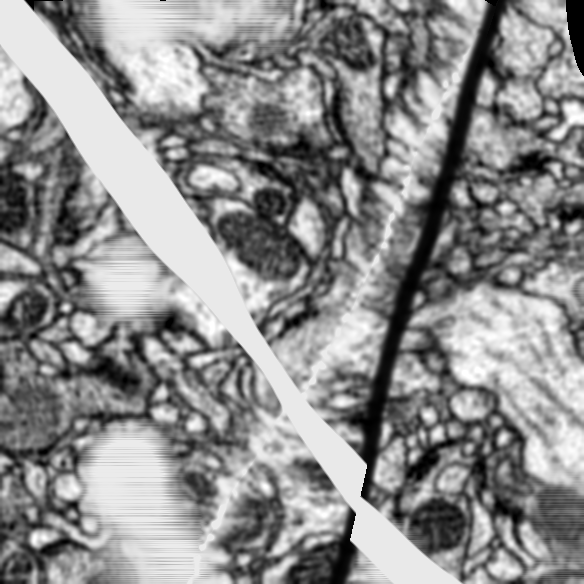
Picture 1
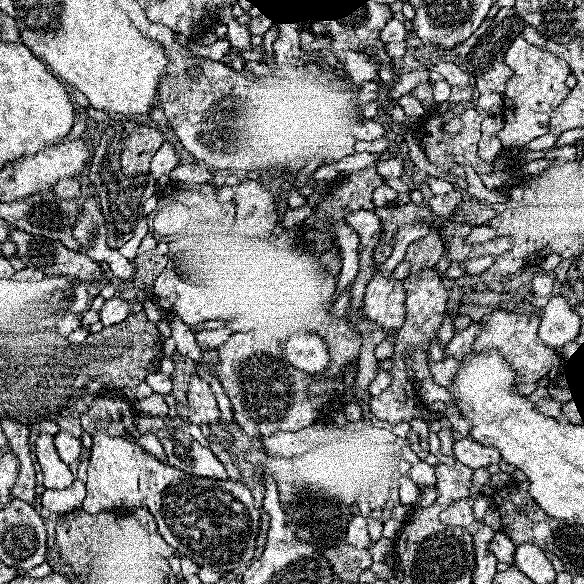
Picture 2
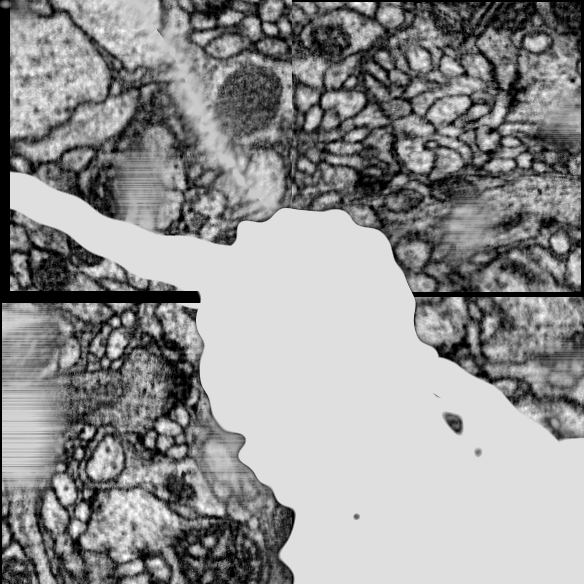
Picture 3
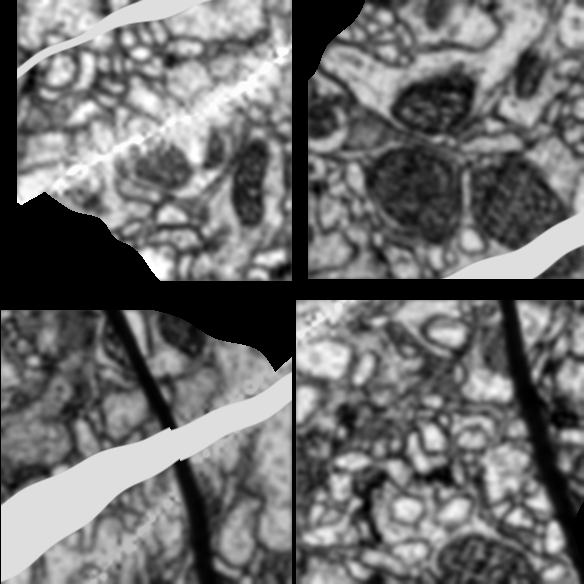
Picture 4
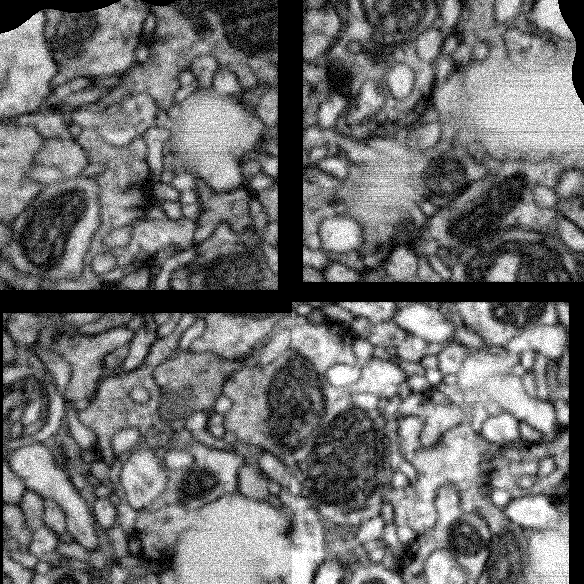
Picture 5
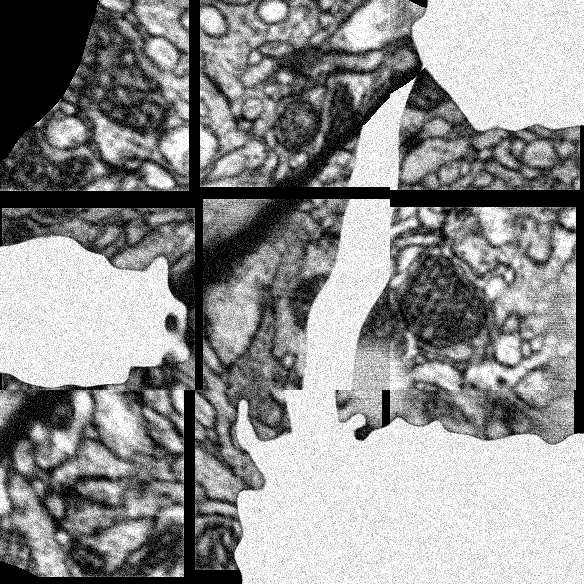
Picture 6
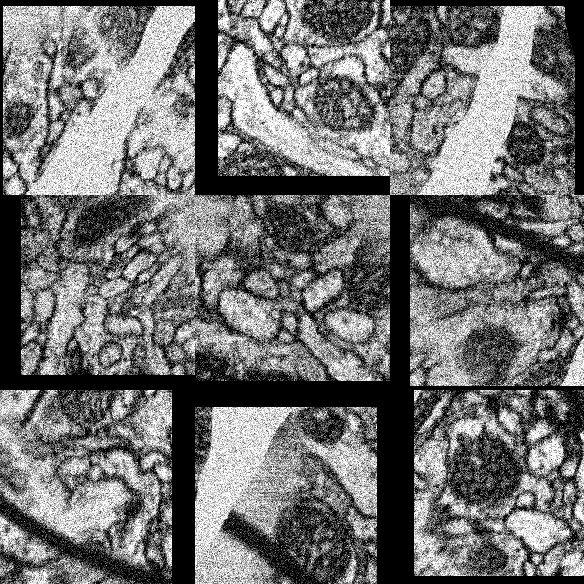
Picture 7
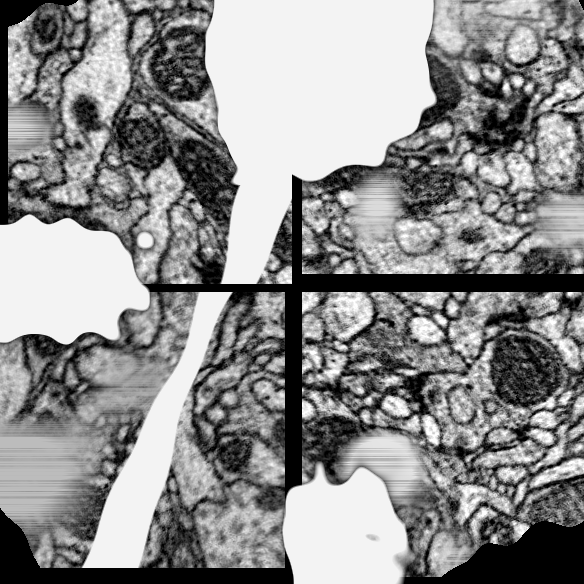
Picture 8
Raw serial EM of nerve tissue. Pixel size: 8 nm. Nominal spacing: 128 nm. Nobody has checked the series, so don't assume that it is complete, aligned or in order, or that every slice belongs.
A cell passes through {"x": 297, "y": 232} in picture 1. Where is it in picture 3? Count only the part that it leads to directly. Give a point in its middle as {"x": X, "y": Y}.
{"x": 269, "y": 181}

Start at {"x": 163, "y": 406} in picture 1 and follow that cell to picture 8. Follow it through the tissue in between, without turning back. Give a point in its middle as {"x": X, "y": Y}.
{"x": 424, "y": 331}

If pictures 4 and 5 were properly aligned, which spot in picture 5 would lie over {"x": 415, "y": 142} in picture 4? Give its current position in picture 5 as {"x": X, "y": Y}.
{"x": 309, "y": 509}

